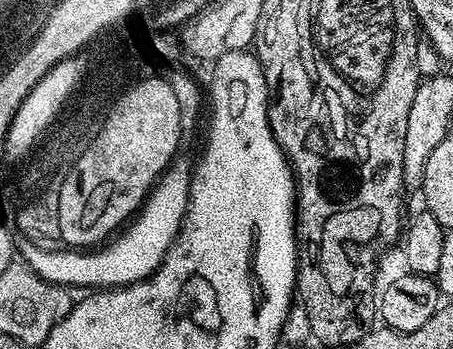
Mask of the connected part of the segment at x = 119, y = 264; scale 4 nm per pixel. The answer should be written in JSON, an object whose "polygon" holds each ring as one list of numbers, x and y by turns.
{"polygon":[[181,151,175,155,155,182,151,192,147,194,147,200,134,214,133,220,110,243,94,251,68,251,66,248,45,251,29,239,19,237,18,256,26,261,30,269,37,271,37,275,64,287,72,287,71,285,122,287,132,285,134,281,148,280,165,259,183,224,191,190,191,175,194,172,192,158,189,159,185,153]]}

